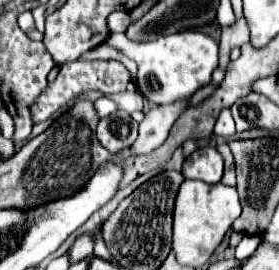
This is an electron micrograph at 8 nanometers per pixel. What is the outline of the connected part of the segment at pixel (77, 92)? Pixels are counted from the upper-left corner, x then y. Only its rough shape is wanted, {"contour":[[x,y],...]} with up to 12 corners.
{"contour":[[118,61],[64,63],[30,107],[46,121],[88,91],[126,91],[130,71]]}

